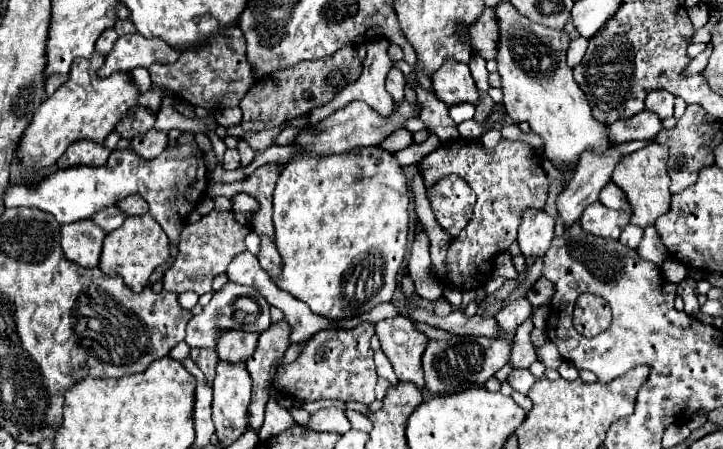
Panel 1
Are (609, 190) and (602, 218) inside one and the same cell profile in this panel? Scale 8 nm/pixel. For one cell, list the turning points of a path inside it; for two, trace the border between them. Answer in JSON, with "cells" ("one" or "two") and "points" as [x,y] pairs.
{"cells":"two","points":[[598,200],[603,205],[605,205],[606,208],[618,212],[627,212],[631,214]]}

